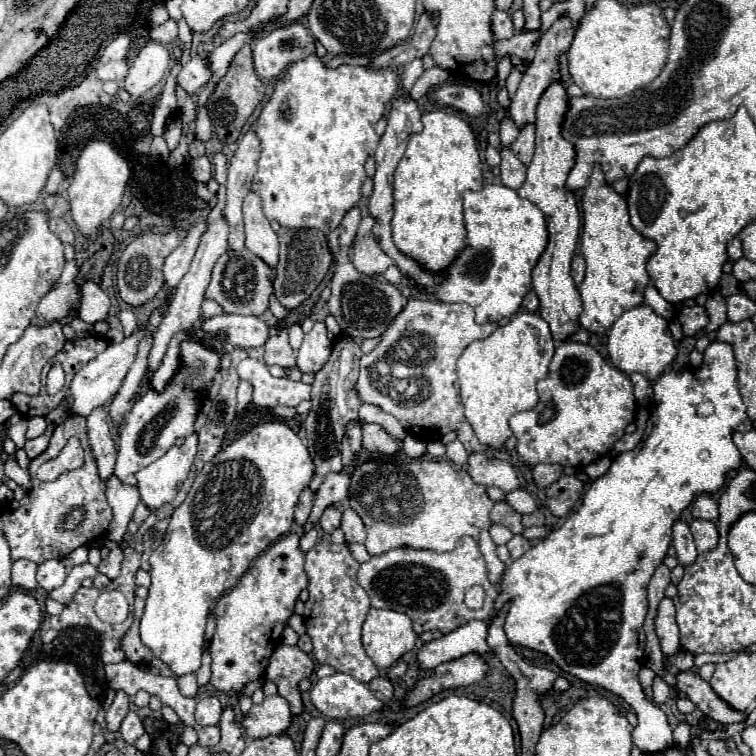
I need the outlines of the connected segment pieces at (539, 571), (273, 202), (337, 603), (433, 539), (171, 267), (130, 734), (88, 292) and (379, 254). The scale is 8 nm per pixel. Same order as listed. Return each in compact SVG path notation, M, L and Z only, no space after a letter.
M712 342L704 352L704 364L698 370L662 374L654 382L652 412L642 442L634 450L622 452L614 458L610 472L590 484L580 508L564 522L564 526L550 532L524 556L508 564L500 580L494 612L488 620L470 620L454 632L430 640L418 650L420 670L434 670L438 664L462 658L466 654L484 656L492 652L486 642L490 622L506 604L510 604L504 620L504 634L510 646L524 646L544 652L562 672L572 674L586 684L602 686L608 692L618 694L636 712L638 726L632 732L632 740L644 754L660 752L672 746L672 728L668 726L666 714L658 704L646 698L638 680L646 646L646 634L642 630L648 612L646 590L656 566L660 566L668 554L672 542L672 522L680 518L694 494L716 492L724 484L726 472L740 466L742 456L732 442L732 432L748 432L750 428L752 422L746 414L746 406L736 384L736 362L730 344Z
M312 54L304 60L292 62L288 66L288 70L274 82L274 92L272 92L270 100L266 102L266 106L262 108L262 112L256 120L256 136L260 140L262 154L260 154L260 160L258 160L258 170L256 170L254 180L252 180L252 190L262 198L262 208L264 208L264 214L266 214L268 220L276 220L276 222L280 222L280 226L294 228L294 230L298 230L298 228L316 228L316 230L322 230L324 234L330 234L342 222L344 214L348 210L352 210L354 206L358 206L360 186L366 180L364 162L366 162L368 156L372 156L376 152L378 142L380 142L374 128L376 128L376 122L384 116L386 106L396 98L398 82L400 82L400 76L392 68L366 68L366 66L352 66L352 64L342 64L338 68L328 68L316 54Z
M318 542L310 552L306 552L306 574L310 578L310 584L308 584L310 598L306 602L304 622L306 622L306 634L312 638L312 644L314 644L314 658L316 658L316 662L318 664L330 664L338 672L350 674L358 682L366 684L374 676L378 676L378 668L374 666L374 662L370 660L370 656L362 648L362 640L360 640L362 624L364 624L364 620L368 616L368 610L370 610L370 598L368 598L364 588L356 580L358 566L360 566L360 562L356 562L352 558L352 554L350 554L346 544Z
M376 458L366 460L362 464L354 466L352 482L348 488L348 502L362 518L368 538L366 538L366 550L376 556L384 550L392 550L398 546L410 546L410 548L428 548L434 552L450 552L454 550L456 542L462 536L472 536L478 540L480 530L490 528L490 510L494 502L488 498L486 488L480 484L474 484L466 470L456 468L448 460L410 460L410 462L398 462L392 458Z
M198 222L194 224L190 230L188 230L188 236L184 238L184 242L166 258L166 264L164 264L164 280L166 280L166 286L170 288L176 288L180 278L188 272L188 266L196 254L196 246L200 242L200 236L206 232L208 224L206 222Z
M130 712L130 714L122 720L120 732L122 732L122 736L124 736L124 740L126 740L128 744L134 744L134 742L144 734L143 723L140 722L140 718L136 716L136 712Z
M88 280L82 286L82 304L80 304L78 316L88 324L96 324L96 322L102 322L104 318L108 318L108 310L110 310L108 296L100 290L98 284Z
M366 216L362 218L360 226L358 226L358 234L354 240L354 248L352 248L352 264L358 272L366 274L366 276L376 276L376 274L384 274L388 266L392 266L392 258L388 258L380 246L376 244L374 236L372 236L372 226L374 226L374 218Z

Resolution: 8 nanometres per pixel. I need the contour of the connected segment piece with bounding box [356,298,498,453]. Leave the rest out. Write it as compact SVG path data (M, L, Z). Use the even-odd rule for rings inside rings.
M408 300L402 312L390 322L388 330L382 334L380 344L366 356L360 358L360 376L356 382L358 394L362 402L376 404L384 412L396 416L402 426L410 432L424 438L444 436L450 430L457 432L457 439L462 442L468 453L486 452L475 437L474 431L462 412L460 388L456 376L456 360L464 352L464 348L474 342L488 338L498 328L492 324L476 324L474 310L468 304L444 304L430 300ZM394 378L396 380L426 380L428 382L428 398L418 400L414 404L404 400L394 400Z

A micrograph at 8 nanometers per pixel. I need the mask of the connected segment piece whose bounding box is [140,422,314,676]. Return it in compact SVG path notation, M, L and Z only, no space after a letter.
M266 422L254 426L226 450L220 450L198 472L186 500L170 518L166 538L150 556L152 586L146 598L144 616L140 620L142 642L158 660L168 664L176 676L184 676L200 668L210 604L236 586L238 578L248 570L250 562L258 554L262 554L276 538L290 532L294 522L294 506L300 490L312 480L312 470L312 458L298 434L282 422Z

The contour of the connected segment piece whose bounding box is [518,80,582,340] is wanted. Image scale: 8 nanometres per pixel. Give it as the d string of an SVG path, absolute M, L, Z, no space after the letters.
M554 80L542 94L538 108L536 108L536 152L532 162L528 164L526 182L518 190L518 194L532 204L536 204L544 218L550 232L548 246L544 254L540 256L540 262L534 266L532 278L534 278L534 290L540 298L540 316L548 322L552 336L556 340L564 340L572 332L580 328L578 316L582 312L582 300L576 290L576 284L570 276L570 262L578 244L580 234L580 214L576 206L574 192L566 188L566 178L576 162L576 148L572 142L568 142L562 136L562 122L566 118L566 112L570 108L570 98L566 92L566 86L562 80Z

